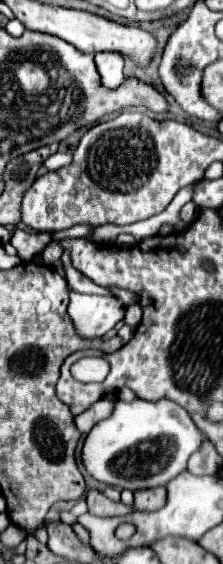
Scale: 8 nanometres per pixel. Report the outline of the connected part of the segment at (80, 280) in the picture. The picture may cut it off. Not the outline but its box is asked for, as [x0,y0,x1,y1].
[61,253,109,295]

